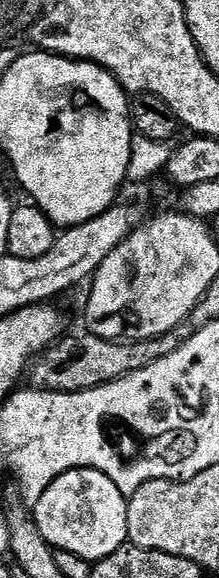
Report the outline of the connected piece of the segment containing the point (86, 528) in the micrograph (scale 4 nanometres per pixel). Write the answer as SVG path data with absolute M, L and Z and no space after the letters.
M77 467L52 481L33 504L32 514L51 547L97 561L128 543L128 499L104 473Z

